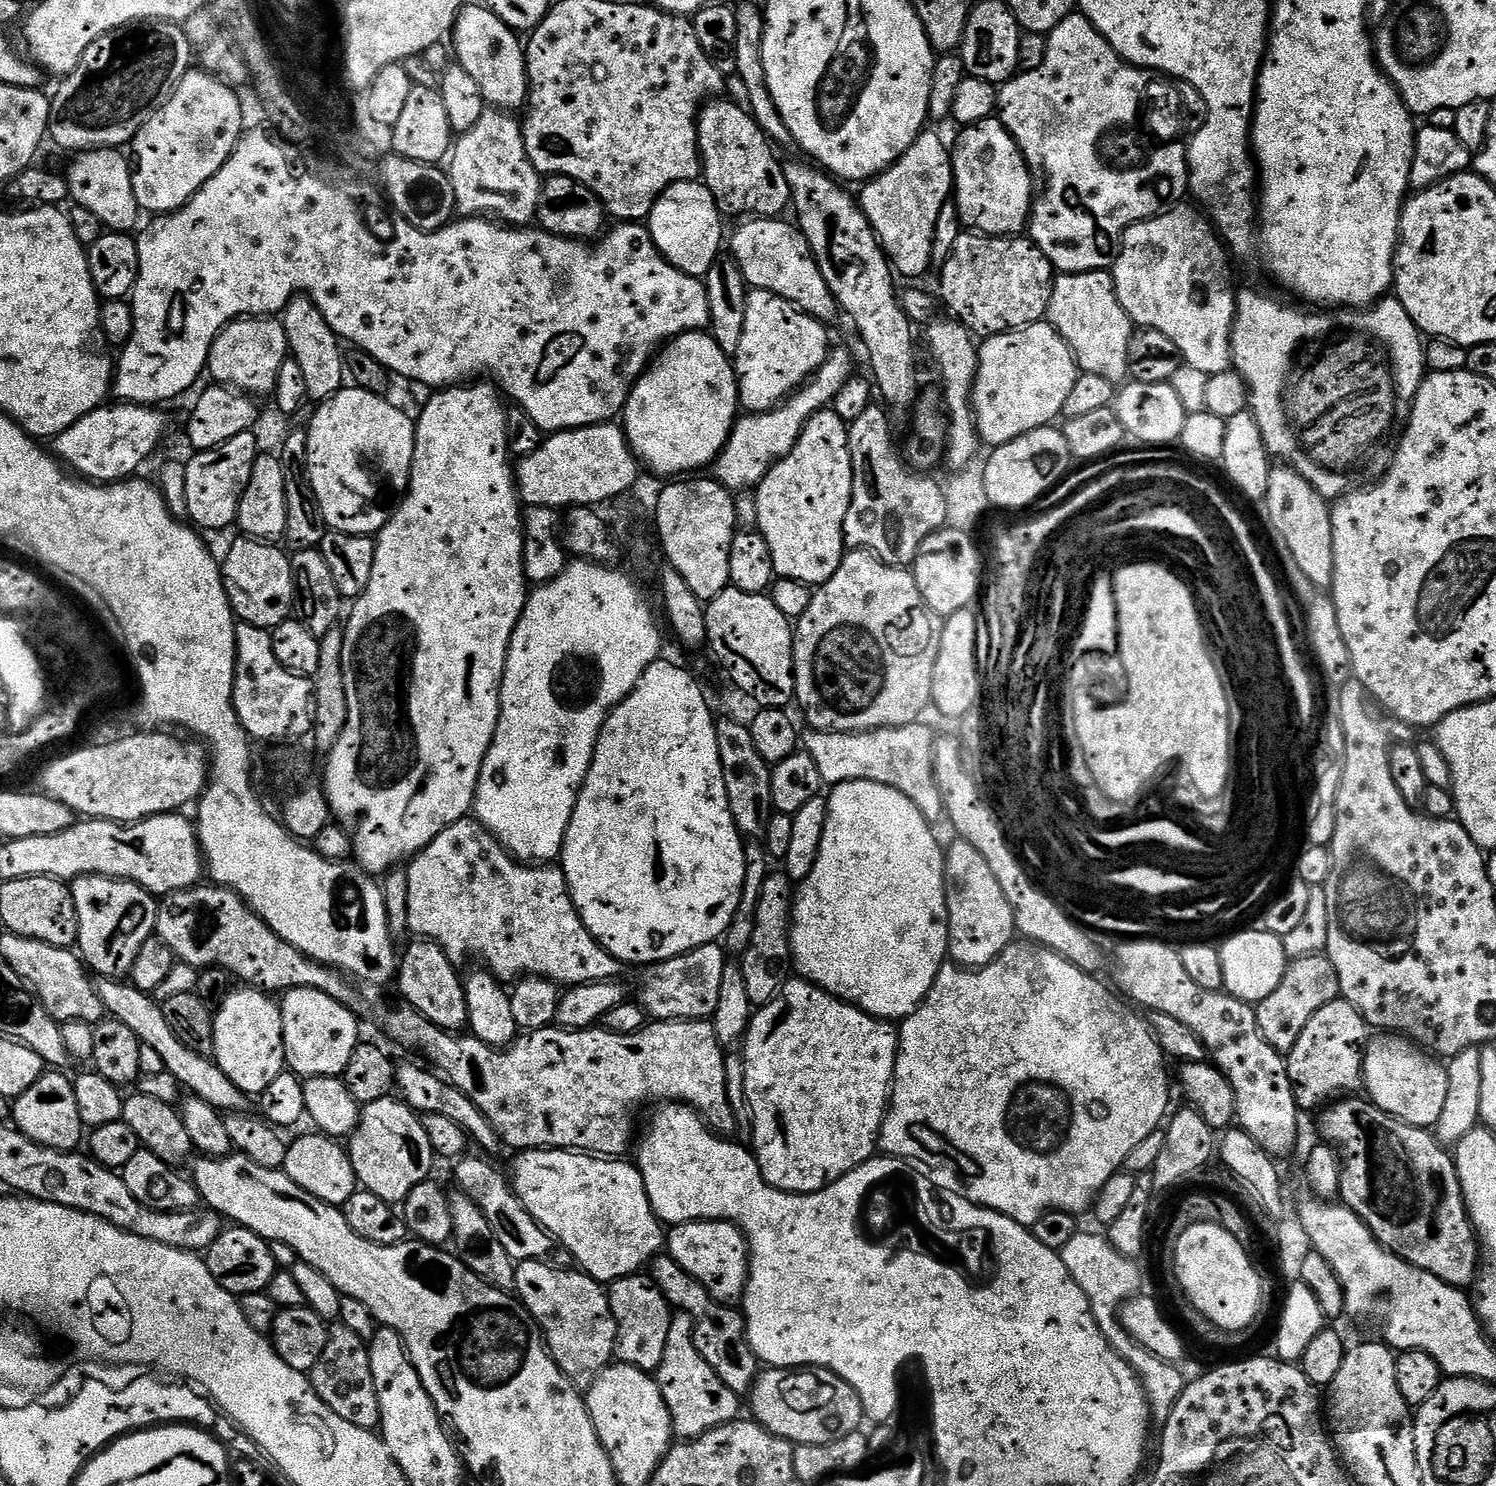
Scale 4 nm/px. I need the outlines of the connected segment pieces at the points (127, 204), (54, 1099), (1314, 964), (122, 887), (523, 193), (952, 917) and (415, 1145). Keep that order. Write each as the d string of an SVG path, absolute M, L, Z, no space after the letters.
M93 148L85 150L75 157L76 160L69 166L66 171L66 179L68 181L68 194L81 208L88 208L97 216L105 229L114 232L131 233L132 227L139 222L142 217L142 209L139 202L134 198L134 186L132 185L132 170L133 165L130 163L129 157L123 156L123 151L115 148Z
M48 1070L26 1090L26 1094L11 1101L11 1123L26 1138L59 1152L79 1149L80 1139L85 1139L86 1129L78 1114L78 1098L74 1098L74 1080L60 1070Z
M1327 955L1298 958L1289 963L1282 982L1278 982L1278 990L1274 990L1274 994L1270 994L1270 998L1261 1004L1255 1005L1258 1030L1262 1038L1274 1046L1274 1050L1287 1054L1294 1050L1294 1042L1298 1042L1302 1030L1306 1030L1306 1022L1310 1022L1310 1018L1314 1018L1314 1014L1318 1014L1326 1002L1334 1002L1339 996L1338 974Z
M80 876L70 887L78 914L78 952L85 965L100 978L127 977L142 942L155 933L157 897L134 882L109 876Z
M486 110L482 114L478 122L475 122L473 128L469 132L463 133L453 143L450 149L450 161L452 165L447 165L446 171L450 182L454 186L454 198L456 199L456 212L464 218L495 218L497 221L503 222L508 226L528 226L536 220L536 211L538 210L538 198L540 197L540 185L542 183L541 173L536 171L536 167L530 162L530 158L526 154L526 146L524 145L524 129L519 119L515 120L515 115L509 114L504 110Z
M959 838L947 845L944 854L944 893L948 907L948 956L955 963L970 969L984 968L1002 950L1013 943L1017 935L1014 910L994 878L994 870L970 846L970 842Z
M392 1094L361 1107L360 1121L347 1137L346 1147L359 1187L393 1206L403 1205L410 1190L433 1175L432 1163L438 1160L421 1117Z

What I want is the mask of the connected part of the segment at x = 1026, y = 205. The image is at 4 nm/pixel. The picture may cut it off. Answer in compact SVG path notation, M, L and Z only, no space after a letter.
M989 118L977 124L970 124L961 127L959 131L960 137L956 140L956 148L954 144L951 149L951 154L954 203L956 209L960 212L961 225L986 236L1019 237L1027 229L1032 215L1034 199L1033 169L1028 167L1028 162L1021 154L1014 138L998 118Z

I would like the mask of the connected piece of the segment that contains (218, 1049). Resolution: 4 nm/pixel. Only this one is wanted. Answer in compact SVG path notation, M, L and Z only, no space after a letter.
M240 986L229 992L214 1012L211 1055L222 1074L250 1098L259 1098L266 1086L286 1070L282 1014L280 1004L272 1000L269 993L258 988Z

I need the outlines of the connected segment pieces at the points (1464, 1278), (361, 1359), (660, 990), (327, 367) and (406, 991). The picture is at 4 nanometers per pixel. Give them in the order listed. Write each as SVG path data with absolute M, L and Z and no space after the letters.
M1340 1098L1319 1113L1320 1132L1340 1154L1339 1199L1376 1236L1377 1240L1408 1264L1434 1274L1442 1282L1467 1289L1478 1275L1478 1241L1472 1220L1464 1206L1456 1173L1456 1161L1449 1149L1427 1128L1418 1128L1383 1112L1367 1099Z
M339 1322L331 1325L326 1350L314 1362L310 1373L312 1389L338 1414L338 1418L346 1418L346 1422L354 1422L354 1426L369 1430L379 1429L380 1402L378 1386L374 1384L374 1370L370 1368L368 1344L354 1330L350 1330Z
M719 943L695 948L673 960L661 960L651 965L640 988L639 1003L653 1021L661 1020L706 1020L718 1010L718 993L722 990L722 974L726 952Z
M294 296L283 310L282 323L286 330L291 359L296 360L302 369L309 401L327 402L333 399L346 384L346 356L343 351L340 353L342 341L330 322L326 322L322 310L318 310L309 296Z
M427 938L413 939L413 944L408 949L403 949L402 959L398 964L398 985L400 984L400 992L405 996L407 1003L416 1011L420 1012L430 1022L434 1022L434 1026L444 1028L447 1032L453 1034L459 1033L461 1030L468 1028L468 1011L466 1010L466 994L464 993L464 980L459 976L457 965L450 962L450 958L442 950L442 946L438 946L433 940Z

